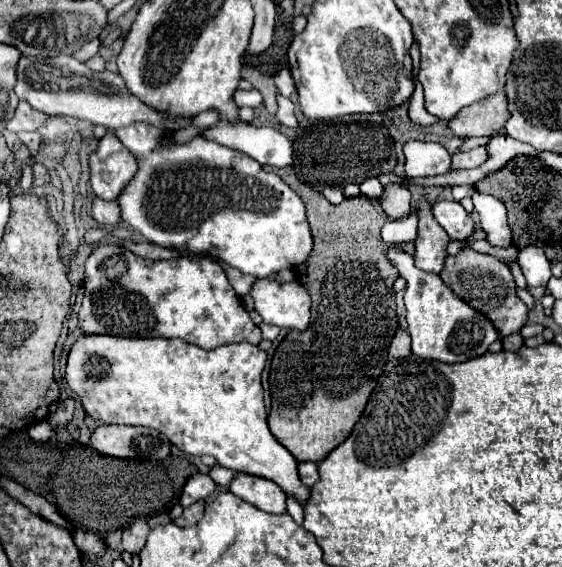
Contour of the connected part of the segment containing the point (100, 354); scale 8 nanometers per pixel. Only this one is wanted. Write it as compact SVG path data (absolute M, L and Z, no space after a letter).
M80 337L68 355L66 381L82 399L84 411L102 423L140 425L154 429L170 439L180 451L190 455L212 455L218 465L232 471L244 471L266 477L294 495L300 503L308 499L310 489L300 483L296 459L272 437L264 405L260 377L264 371L266 351L250 343L230 343L212 351L190 345L182 339L124 339L124 337Z

